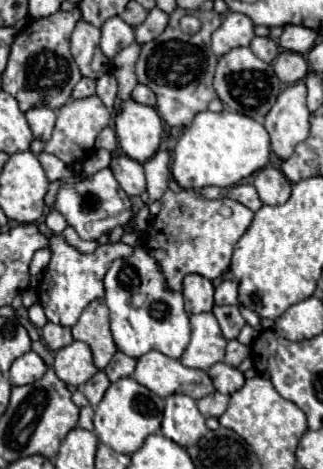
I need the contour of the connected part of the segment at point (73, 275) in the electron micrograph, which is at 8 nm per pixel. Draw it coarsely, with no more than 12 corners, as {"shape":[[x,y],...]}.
{"shape":[[51,236],[37,294],[47,320],[75,326],[103,298],[103,276],[131,246],[79,254]]}

